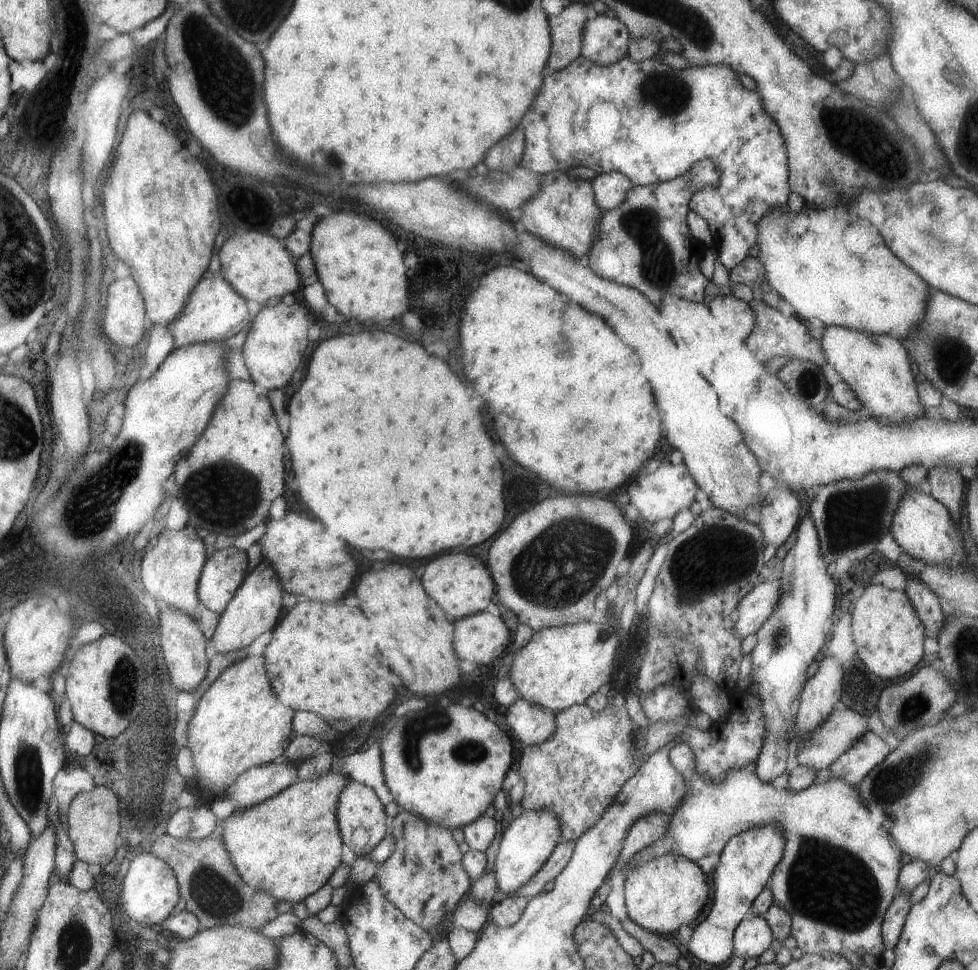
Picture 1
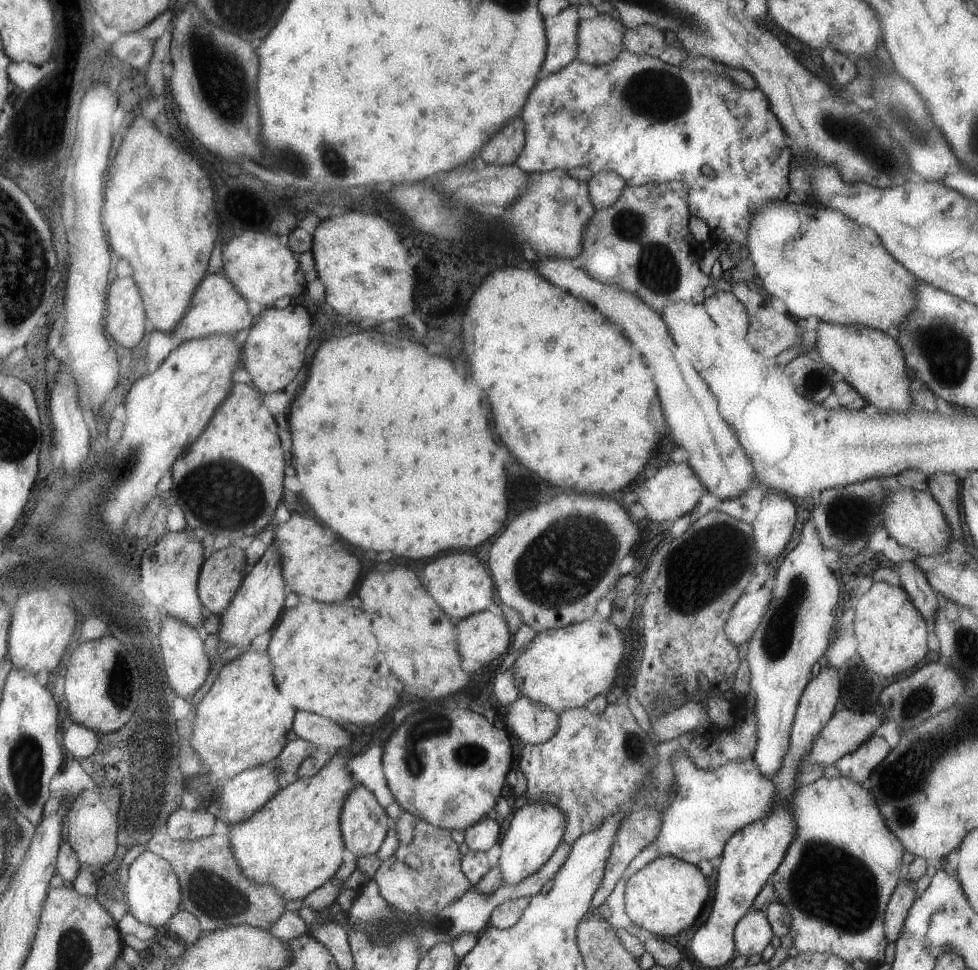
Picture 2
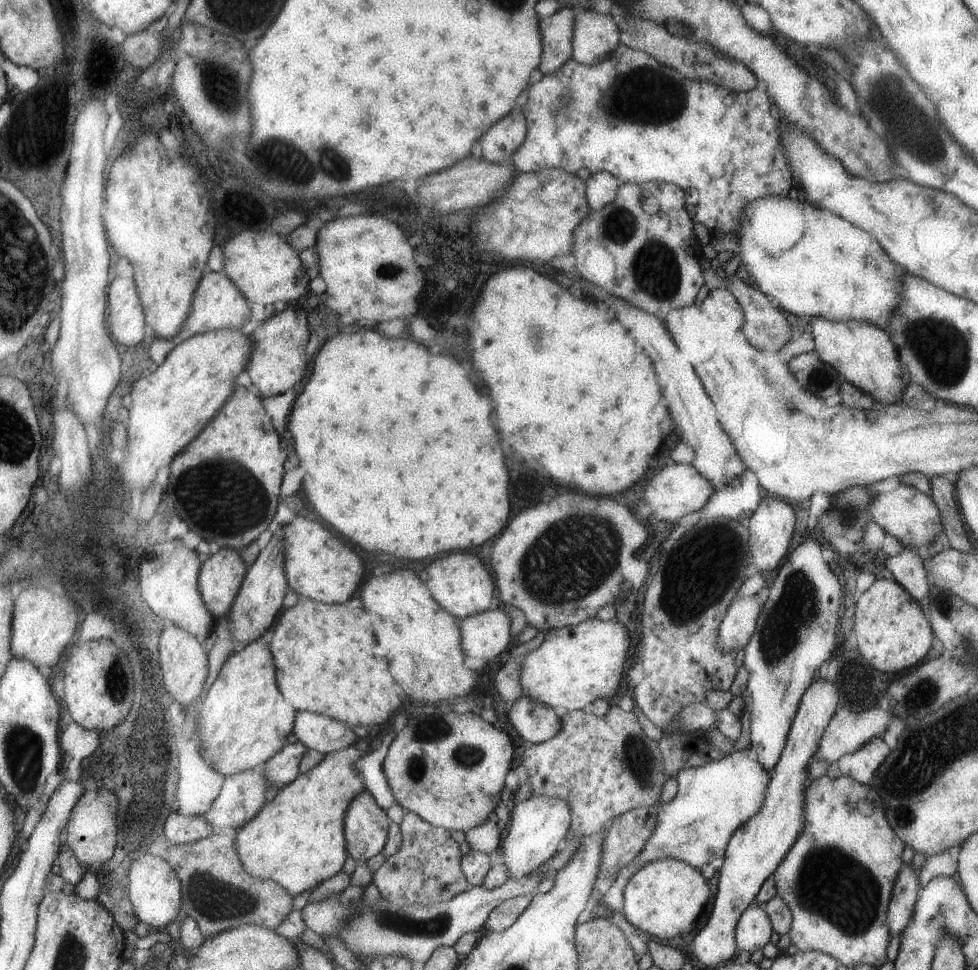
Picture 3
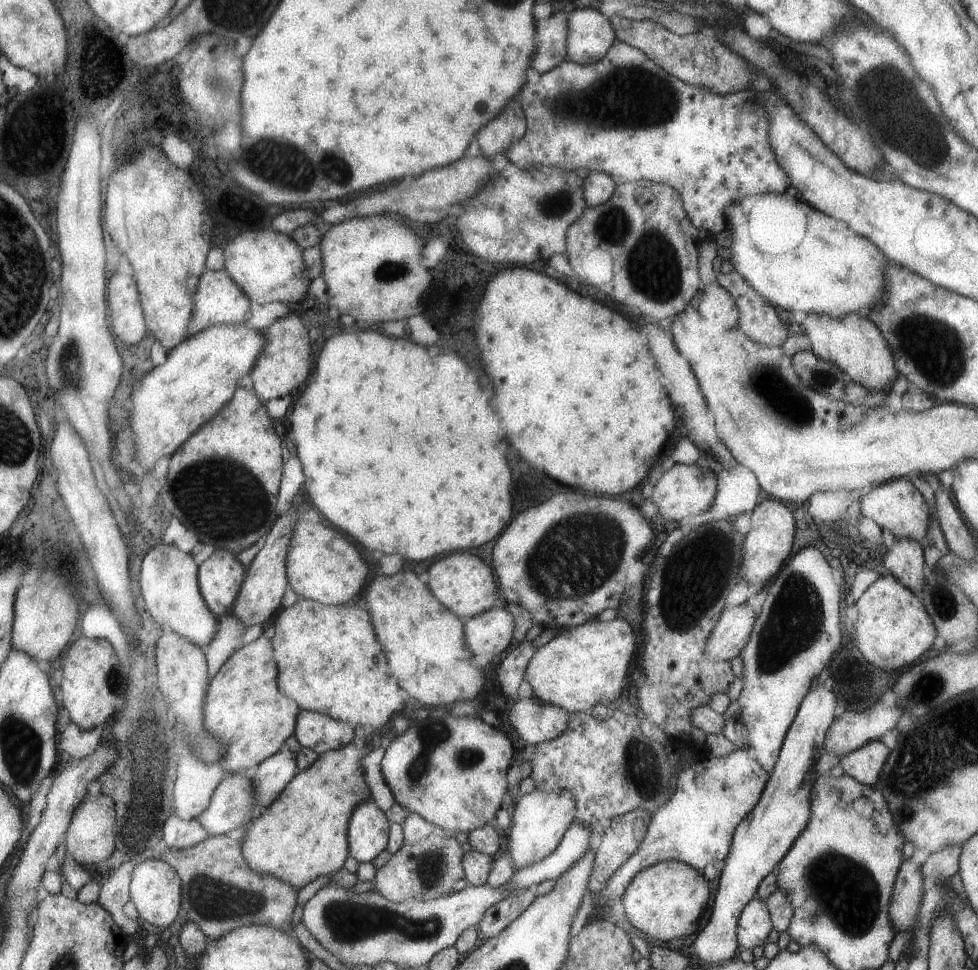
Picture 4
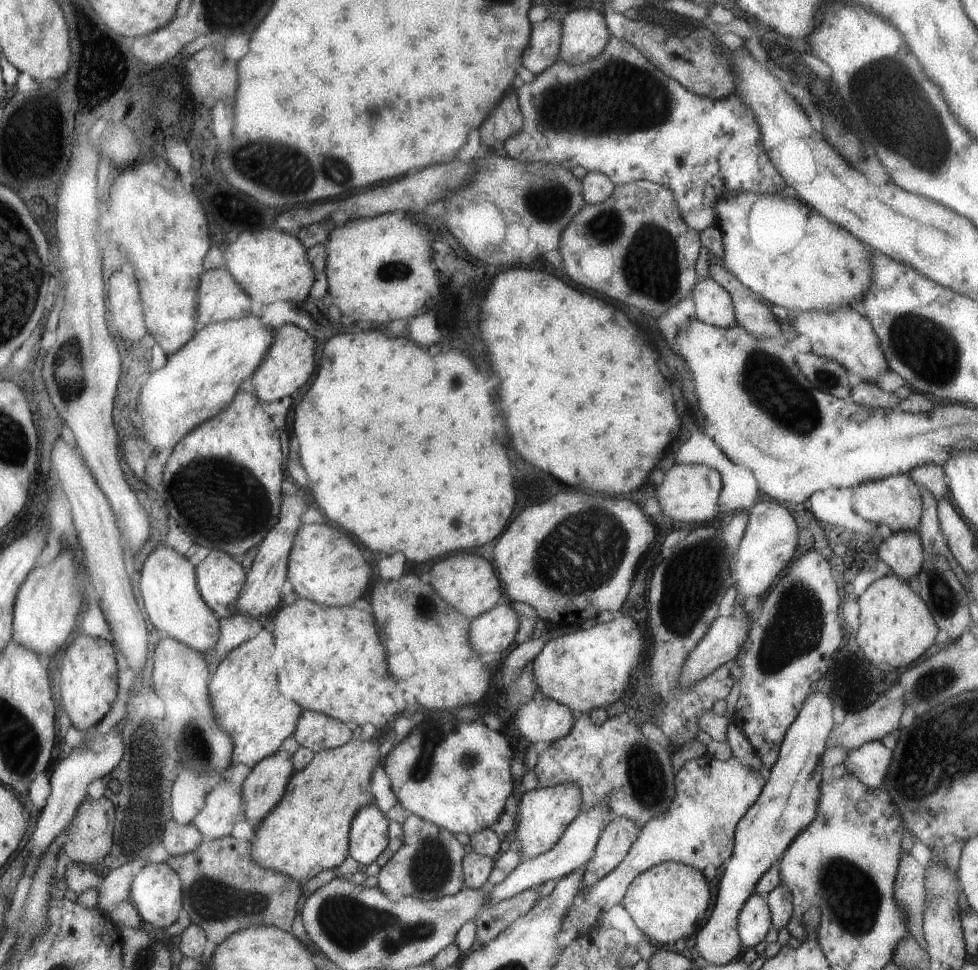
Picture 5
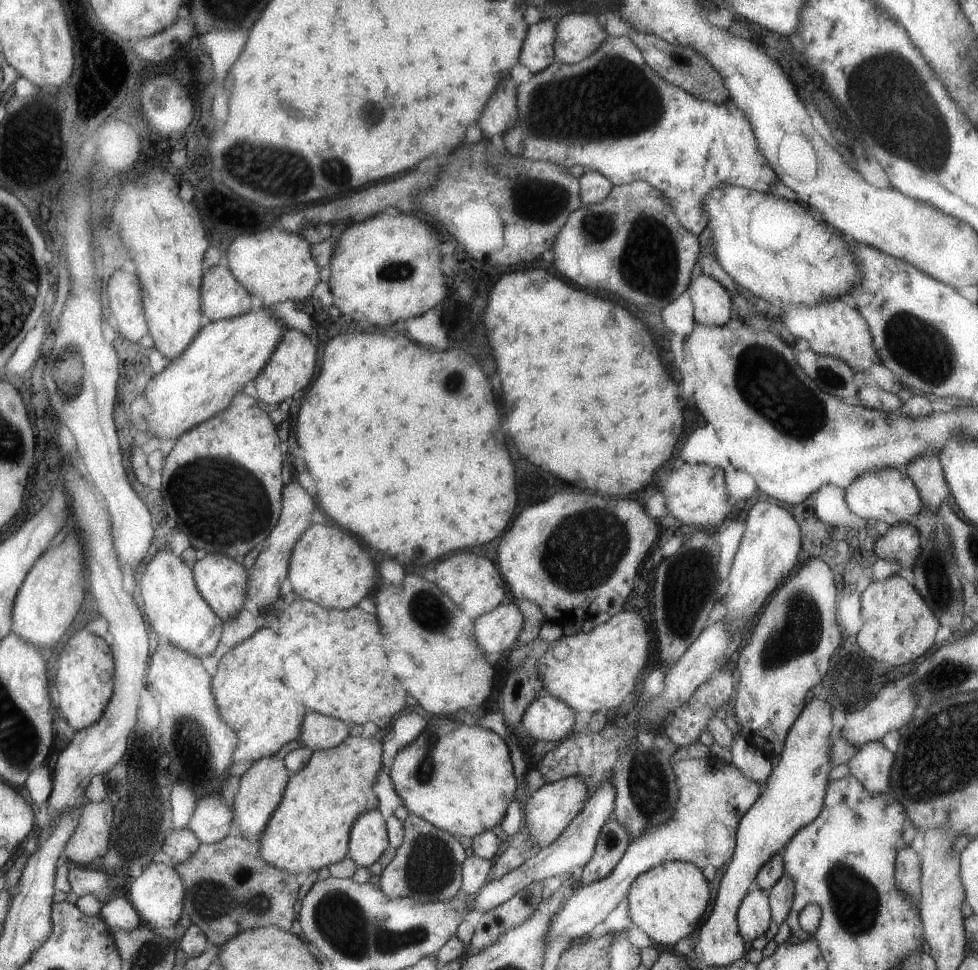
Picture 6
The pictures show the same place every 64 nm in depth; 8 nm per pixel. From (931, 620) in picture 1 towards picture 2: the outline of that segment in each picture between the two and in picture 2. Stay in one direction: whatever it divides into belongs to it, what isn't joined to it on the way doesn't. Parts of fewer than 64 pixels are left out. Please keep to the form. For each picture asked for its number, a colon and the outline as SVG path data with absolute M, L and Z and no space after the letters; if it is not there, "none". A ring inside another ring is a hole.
2: M903 560L895 564L893 570L899 574L901 588L907 592L909 600L915 604L919 614L929 624L929 620L933 620L935 614L939 612L939 598L931 588L931 584L927 582L927 578L923 576L923 572L917 570L911 560Z

